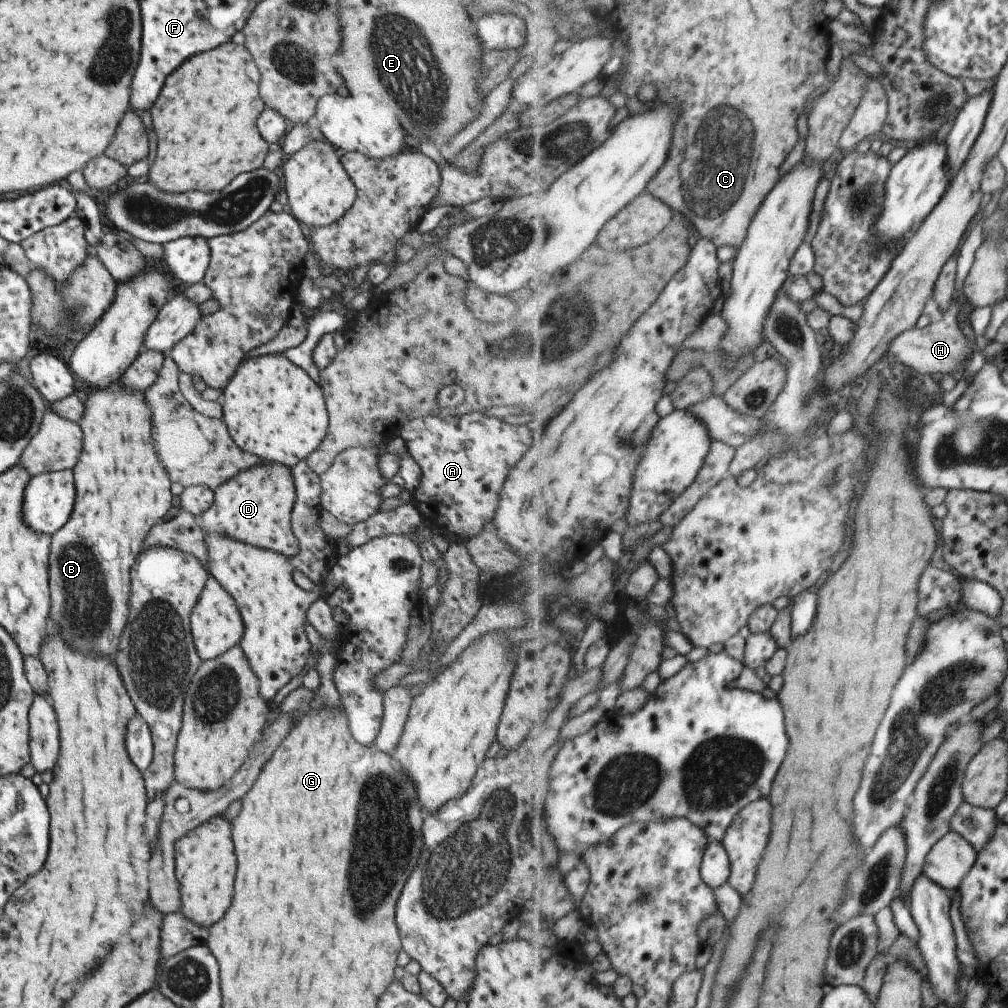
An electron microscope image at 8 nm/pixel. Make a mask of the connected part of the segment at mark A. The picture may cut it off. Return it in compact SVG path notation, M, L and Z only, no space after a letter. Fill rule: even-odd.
M535 408L515 425L510 425L475 410L459 417L413 419L400 428L398 436L403 439L406 450L421 471L418 487L410 492L412 500L409 503L448 542L465 542L476 537L483 532L483 524L492 520L507 473L531 446L531 432L527 430L529 416L535 416Z

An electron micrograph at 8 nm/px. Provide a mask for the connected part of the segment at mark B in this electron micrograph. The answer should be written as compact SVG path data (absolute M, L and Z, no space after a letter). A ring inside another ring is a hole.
M119 381L85 391L88 394L81 397L83 410L77 422L82 432L82 449L72 468L74 505L68 521L51 535L49 545L48 618L51 624L60 628L65 642L80 653L111 654L128 615L129 569L143 550L141 543L146 532L161 521L171 506L171 484L152 445L152 410L146 403L144 391L124 389Z

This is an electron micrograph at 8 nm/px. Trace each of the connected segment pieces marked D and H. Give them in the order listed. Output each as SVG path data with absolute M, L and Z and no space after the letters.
M263 462L237 472L213 492L211 506L200 514L198 523L203 533L217 533L229 538L277 551L290 557L298 549L290 529L290 512L294 503L294 478L288 466Z
M955 288L951 306L944 312L939 314L937 322L929 323L925 328L919 329L913 327L905 331L893 344L891 344L891 352L903 360L903 364L911 367L919 373L929 374L949 374L955 377L966 363L969 362L973 350L973 344L969 342L969 338L963 334L960 325L957 323L956 304L960 306L960 289Z

